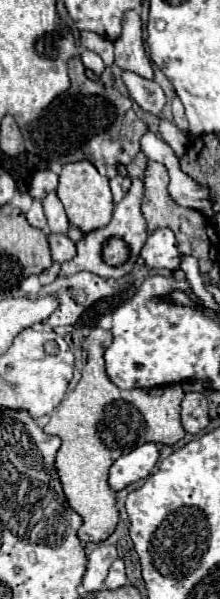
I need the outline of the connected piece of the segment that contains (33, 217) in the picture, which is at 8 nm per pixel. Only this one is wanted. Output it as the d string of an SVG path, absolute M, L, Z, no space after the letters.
M33 201L31 209L27 211L27 221L29 221L33 227L49 233L49 229L47 229L47 219L45 219L45 215L43 215L43 205L41 205L41 201Z

